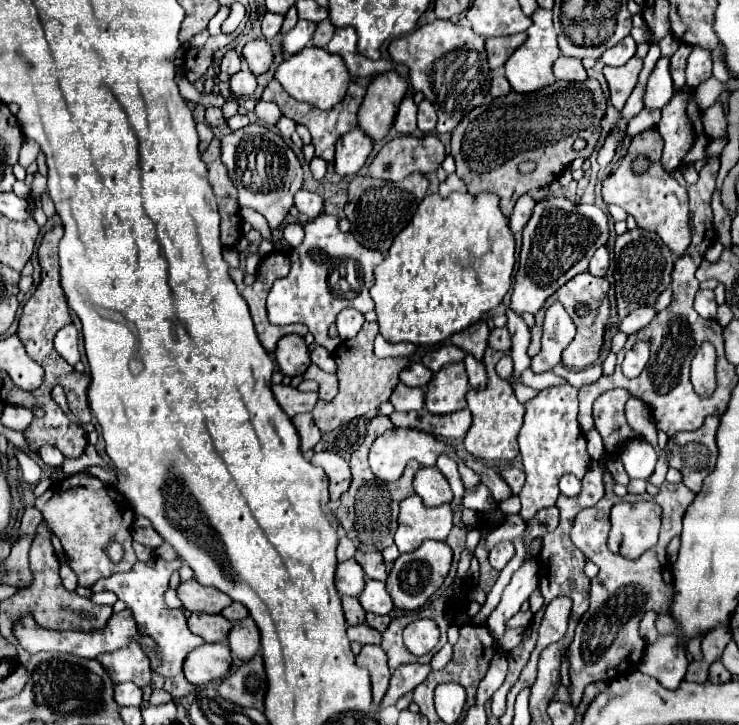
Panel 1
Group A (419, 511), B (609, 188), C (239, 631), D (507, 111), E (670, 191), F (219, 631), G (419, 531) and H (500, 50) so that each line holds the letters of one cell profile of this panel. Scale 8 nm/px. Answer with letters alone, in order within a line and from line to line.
A G
B E
C
D
F
H

